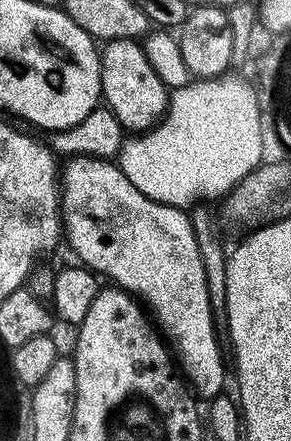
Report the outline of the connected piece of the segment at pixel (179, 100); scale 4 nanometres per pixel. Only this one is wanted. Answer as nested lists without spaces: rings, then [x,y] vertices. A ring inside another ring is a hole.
[[[235,73],[214,79],[197,79],[174,90],[168,98],[167,112],[150,131],[128,138],[117,162],[133,185],[151,200],[171,207],[189,209],[200,201],[226,196],[262,162],[261,109],[258,92],[248,78]]]

